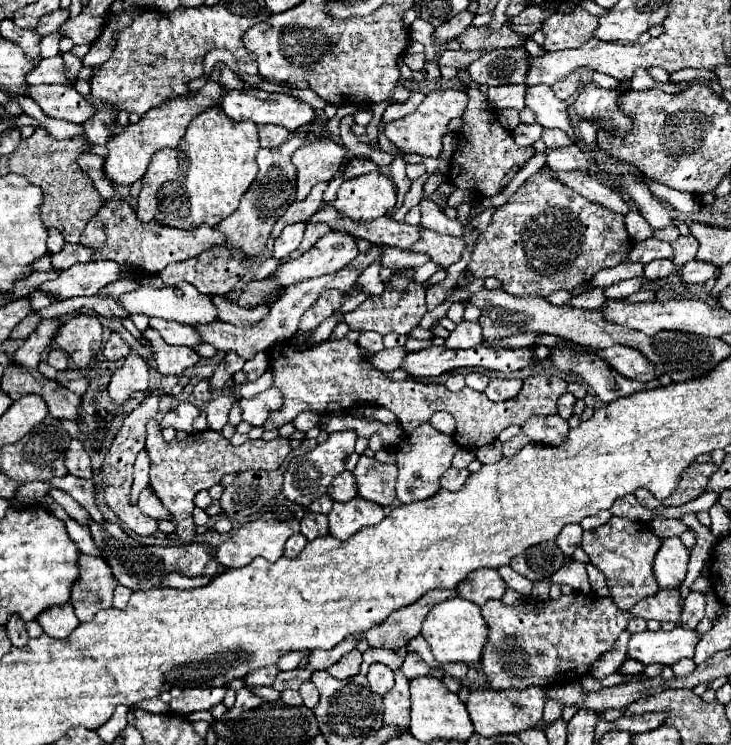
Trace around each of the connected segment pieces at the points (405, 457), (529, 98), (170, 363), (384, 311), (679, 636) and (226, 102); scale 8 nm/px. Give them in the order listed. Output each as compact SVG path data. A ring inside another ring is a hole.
M425 423L423 427L417 427L413 433L404 435L397 448L401 448L397 451L397 467L399 467L397 499L401 503L413 503L413 501L429 499L441 489L439 479L451 467L451 459L459 449L459 445L451 435L439 433L429 423Z
M531 85L527 87L525 105L535 113L535 119L543 127L555 127L565 131L575 143L579 143L575 135L575 127L571 127L571 119L567 113L567 103L557 99L549 85Z
M155 329L143 331L143 337L153 345L153 363L161 375L179 375L201 361L193 347L169 345Z
M415 287L417 291L383 291L381 299L385 305L371 305L369 310L356 309L343 315L343 321L353 331L375 331L381 335L387 333L401 333L401 335L409 335L415 325L419 325L421 317L425 315L427 307L425 307L425 291L419 291L419 287Z
M675 627L673 631L643 631L629 639L627 657L637 659L645 665L663 663L673 665L683 657L693 657L695 643L699 641L697 631Z
M253 87L243 89L243 91L227 91L223 101L221 101L221 109L233 121L253 121L257 125L273 123L273 125L283 125L289 131L295 131L297 127L301 127L317 117L315 109L297 97L283 95L283 93L267 93L267 91L253 89Z

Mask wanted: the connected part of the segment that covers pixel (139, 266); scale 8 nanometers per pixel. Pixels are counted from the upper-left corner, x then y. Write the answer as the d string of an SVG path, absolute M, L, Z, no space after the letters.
M117 199L105 201L99 213L93 219L89 219L81 235L81 245L93 247L95 251L93 261L99 261L99 259L113 259L121 263L129 261L139 273L147 273L147 275L157 275L169 263L191 259L199 255L201 251L221 243L223 243L223 235L219 235L211 227L197 227L197 229L185 231L185 229L159 225L155 221L141 223L131 203L117 201Z

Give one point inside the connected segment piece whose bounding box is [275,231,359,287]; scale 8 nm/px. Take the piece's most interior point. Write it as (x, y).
(335, 250)

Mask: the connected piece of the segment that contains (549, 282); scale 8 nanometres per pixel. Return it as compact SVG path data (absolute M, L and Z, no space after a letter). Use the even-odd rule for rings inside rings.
M545 165L545 167L541 167L537 173L533 173L533 175L515 191L515 195L513 195L507 203L503 203L501 207L495 207L495 213L493 213L493 217L491 217L491 223L489 223L487 231L481 233L477 245L475 245L473 253L471 253L471 265L469 265L469 269L473 271L475 277L499 277L499 279L503 281L501 287L503 287L507 293L515 295L515 297L523 297L523 295L541 295L541 297L545 297L545 295L551 295L551 293L557 291L557 289L567 289L567 291L571 291L573 287L591 281L591 277L593 277L599 269L619 265L619 263L627 257L627 253L629 253L631 247L633 247L633 239L629 237L629 233L627 233L627 229L625 229L623 215L613 213L613 211L609 211L609 209L603 207L603 205L589 203L589 201L583 199L577 191L565 187L559 179L555 179L555 177L551 175L551 167Z

